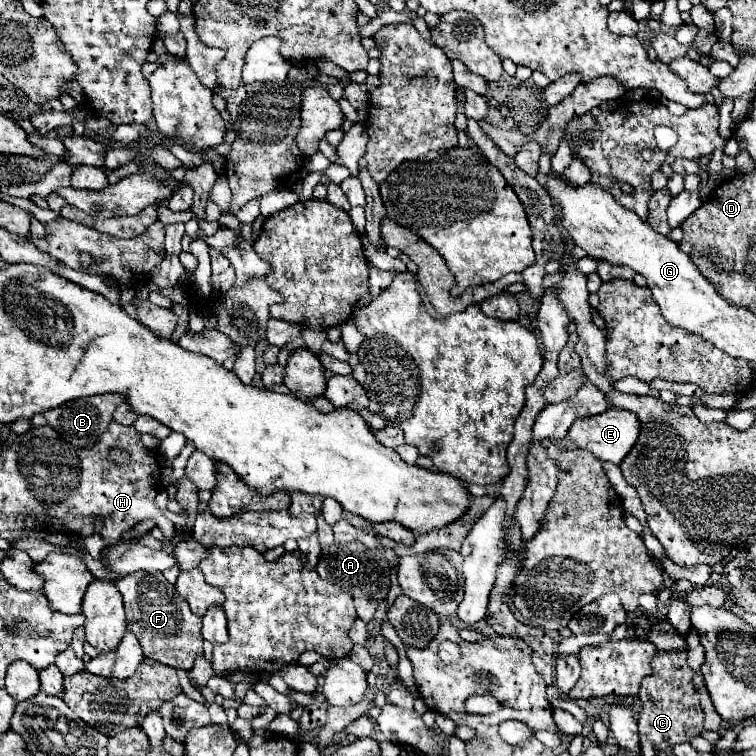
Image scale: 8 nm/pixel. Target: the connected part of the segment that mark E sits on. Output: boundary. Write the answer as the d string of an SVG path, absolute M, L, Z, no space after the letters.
M612 407L600 415L594 415L594 417L584 417L580 421L576 421L568 431L568 437L576 447L584 447L584 449L592 451L598 459L610 461L616 465L636 445L638 435L640 435L640 421L636 419L636 415L632 415L630 411L624 411L624 409L616 409L616 407Z

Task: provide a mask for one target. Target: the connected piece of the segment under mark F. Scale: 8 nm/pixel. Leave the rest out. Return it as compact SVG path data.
M144 571L126 575L124 579L116 581L116 587L124 597L128 627L138 637L144 655L172 669L190 671L194 659L204 655L204 639L200 633L202 619L190 611L188 603L176 591L176 587L170 585L162 573Z

